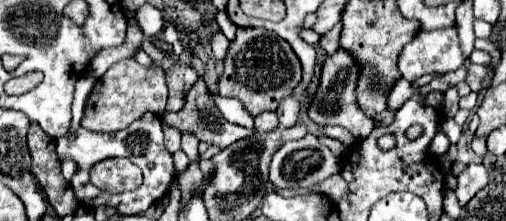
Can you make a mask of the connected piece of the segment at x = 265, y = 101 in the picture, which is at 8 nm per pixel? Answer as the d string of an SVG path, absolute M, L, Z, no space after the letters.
M237 28L229 44L223 74L217 82L221 96L239 98L251 116L275 112L279 102L293 94L301 80L301 64L291 46L265 28Z

